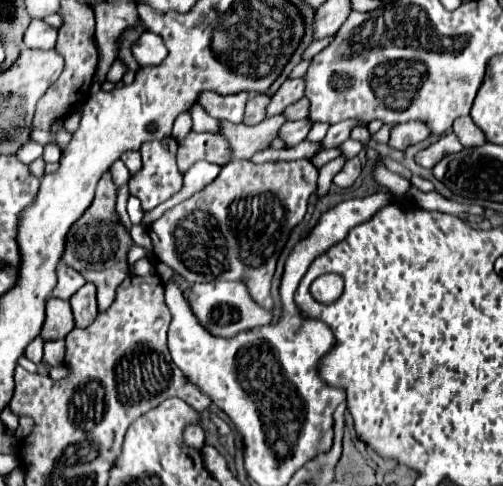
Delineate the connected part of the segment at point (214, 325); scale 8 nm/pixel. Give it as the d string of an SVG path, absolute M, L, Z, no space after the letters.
M235 280L235 282L191 284L191 288L183 296L191 304L195 316L199 316L199 322L215 336L231 338L231 336L235 336L243 330L251 330L255 326L267 326L273 320L273 314L269 310L261 308L257 302L253 302L247 286L241 286L239 280Z

